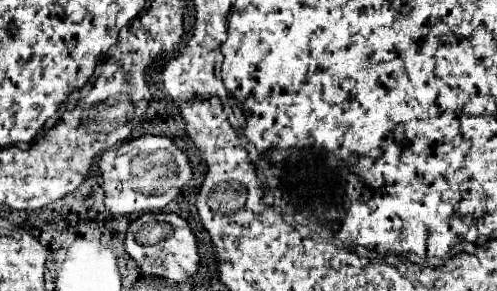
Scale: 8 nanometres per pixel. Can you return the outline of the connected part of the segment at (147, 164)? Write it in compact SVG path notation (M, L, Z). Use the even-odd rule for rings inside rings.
M144 135L124 141L120 147L106 151L100 157L98 167L106 193L104 205L110 213L118 215L160 211L180 193L182 185L192 179L188 157L174 145L172 139L158 135Z

